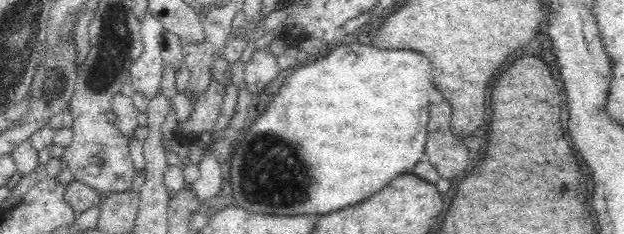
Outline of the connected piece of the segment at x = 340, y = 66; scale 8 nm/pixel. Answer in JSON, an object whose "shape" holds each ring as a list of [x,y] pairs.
{"shape":[[[341,45],[341,47],[337,47],[337,49],[333,49],[327,57],[321,57],[319,61],[315,61],[315,58],[300,64],[296,64],[290,70],[290,75],[285,79],[283,85],[280,87],[279,92],[274,95],[273,100],[269,103],[267,109],[263,114],[258,115],[255,119],[253,125],[247,129],[247,131],[240,133],[241,137],[237,135],[235,137],[235,142],[233,146],[233,152],[231,156],[231,183],[233,183],[233,193],[235,193],[235,201],[241,205],[241,207],[245,207],[247,211],[253,211],[253,213],[269,213],[269,215],[307,215],[307,213],[317,213],[317,215],[327,215],[327,213],[333,213],[333,211],[337,211],[337,209],[343,209],[343,207],[347,207],[347,205],[355,205],[355,203],[359,203],[359,201],[363,201],[363,199],[367,199],[367,197],[371,197],[371,195],[375,195],[379,189],[383,189],[385,185],[391,181],[391,179],[395,179],[397,175],[401,175],[401,173],[407,173],[407,171],[411,171],[415,165],[417,165],[417,161],[419,159],[425,158],[425,145],[427,139],[427,123],[429,123],[429,97],[427,97],[427,89],[429,89],[429,85],[431,85],[431,63],[427,61],[427,57],[425,55],[421,55],[421,53],[415,53],[415,51],[403,51],[403,49],[391,49],[391,51],[385,51],[385,49],[377,49],[377,47],[367,47],[367,45]]]}

